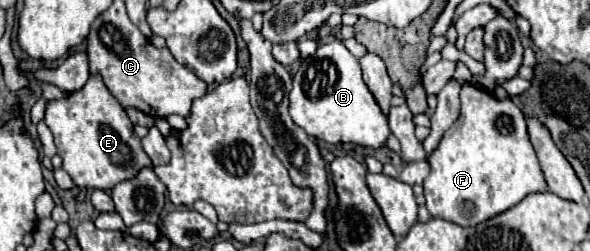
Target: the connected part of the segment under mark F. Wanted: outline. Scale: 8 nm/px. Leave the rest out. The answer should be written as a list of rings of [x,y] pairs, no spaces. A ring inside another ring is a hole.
[[[463,85],[461,87],[461,115],[459,119],[443,133],[437,149],[427,155],[427,163],[431,165],[429,177],[423,181],[427,209],[433,217],[453,221],[461,227],[483,223],[497,213],[507,211],[509,207],[517,205],[523,197],[535,191],[545,191],[545,179],[535,155],[535,149],[529,141],[525,117],[521,109],[511,101],[499,101],[489,91],[477,85]]]

